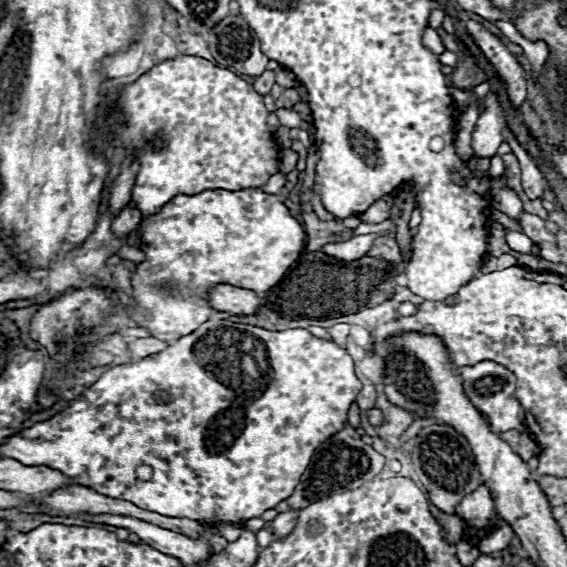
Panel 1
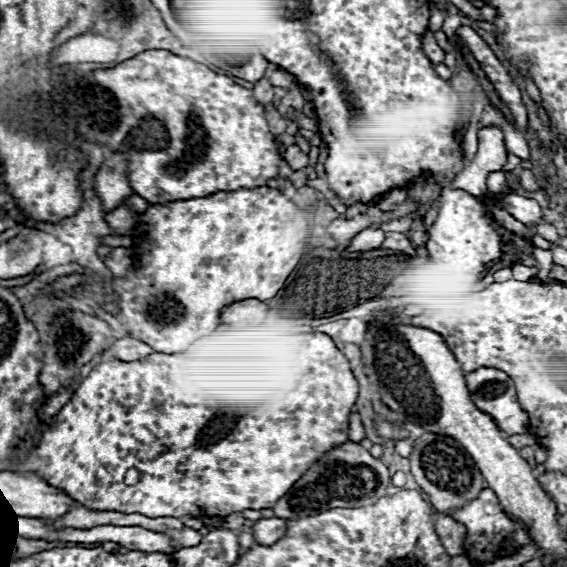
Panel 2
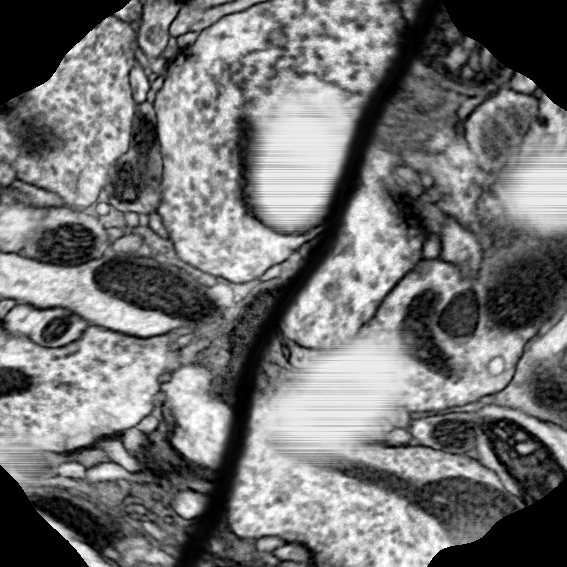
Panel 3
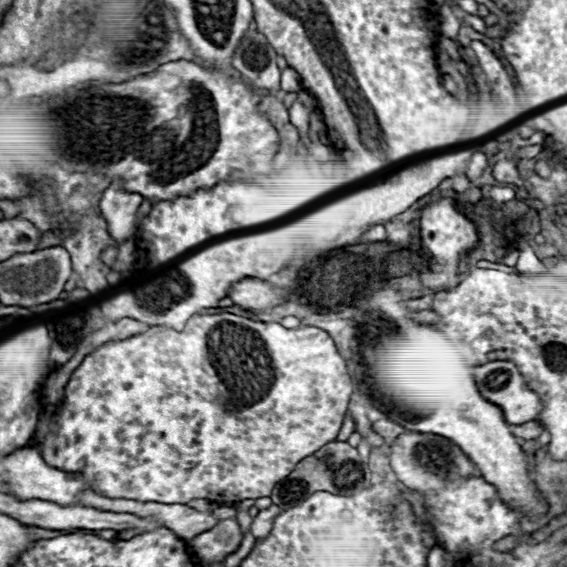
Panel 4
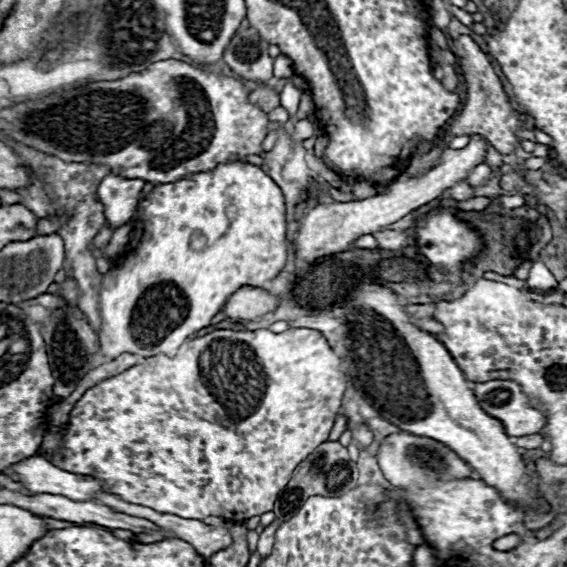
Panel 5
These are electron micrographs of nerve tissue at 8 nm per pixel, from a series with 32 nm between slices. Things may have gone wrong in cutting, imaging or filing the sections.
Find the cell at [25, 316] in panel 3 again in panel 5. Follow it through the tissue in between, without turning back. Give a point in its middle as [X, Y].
[502, 398]

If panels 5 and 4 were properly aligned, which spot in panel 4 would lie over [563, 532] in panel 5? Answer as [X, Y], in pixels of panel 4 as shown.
[562, 533]

